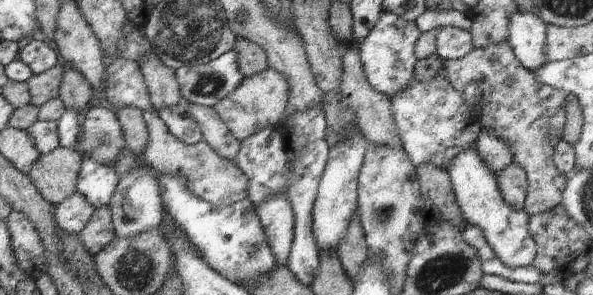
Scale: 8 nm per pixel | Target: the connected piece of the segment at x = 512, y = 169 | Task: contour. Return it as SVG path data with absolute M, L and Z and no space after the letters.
M513 161L508 168L497 175L497 186L509 206L517 210L525 209L528 180L522 166Z

